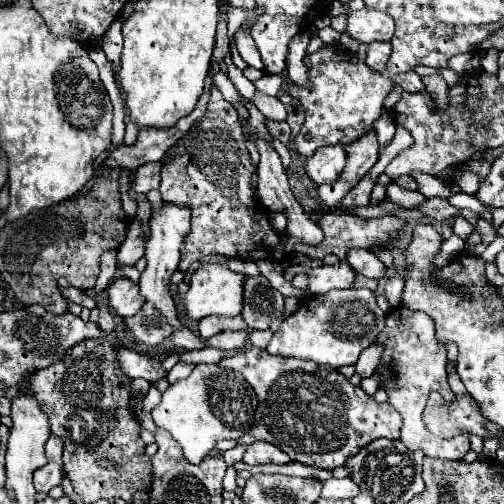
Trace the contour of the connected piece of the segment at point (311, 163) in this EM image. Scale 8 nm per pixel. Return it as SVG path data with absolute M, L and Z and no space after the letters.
M333 145L333 147L321 147L315 151L315 155L311 155L305 165L303 171L307 173L307 177L315 183L333 183L337 181L337 177L341 175L345 167L345 151L343 145Z

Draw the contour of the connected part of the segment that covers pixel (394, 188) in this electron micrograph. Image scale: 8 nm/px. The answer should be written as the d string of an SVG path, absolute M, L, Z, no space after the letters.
M391 183L387 187L387 199L391 203L395 203L397 207L403 207L403 209L417 209L421 207L427 199L425 195L421 195L419 191L409 191L409 189L403 189L399 187L397 183Z

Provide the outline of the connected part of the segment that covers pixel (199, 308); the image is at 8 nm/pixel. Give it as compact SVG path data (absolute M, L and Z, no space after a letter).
M203 263L191 277L191 289L183 295L185 305L185 317L191 323L197 323L199 319L207 315L241 315L243 311L243 285L245 275L231 271L225 263Z

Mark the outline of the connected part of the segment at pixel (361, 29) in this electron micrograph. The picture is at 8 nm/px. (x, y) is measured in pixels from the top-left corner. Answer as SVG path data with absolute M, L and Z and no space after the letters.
M361 9L349 15L347 33L357 39L359 43L373 43L373 41L391 41L395 31L395 21L391 15L383 11Z

